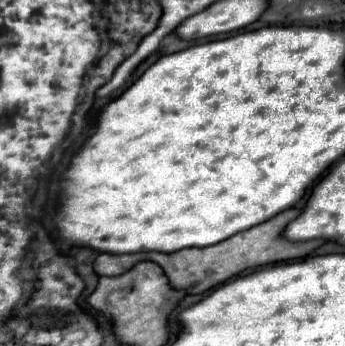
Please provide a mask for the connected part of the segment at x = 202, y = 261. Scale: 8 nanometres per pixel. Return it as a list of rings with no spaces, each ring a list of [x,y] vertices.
[[[288,209],[272,219],[268,219],[268,223],[260,223],[248,231],[242,231],[240,235],[234,235],[232,239],[226,239],[224,243],[212,245],[212,247],[202,247],[202,249],[182,249],[176,253],[156,253],[156,251],[148,251],[148,253],[132,253],[132,255],[98,255],[94,261],[94,271],[96,275],[106,275],[106,277],[116,277],[122,275],[124,271],[128,271],[130,267],[134,267],[140,261],[154,261],[156,265],[160,265],[166,273],[166,277],[170,279],[170,285],[174,289],[184,289],[186,293],[198,295],[198,293],[206,293],[208,289],[232,279],[234,275],[244,273],[246,269],[252,267],[262,267],[268,263],[280,263],[280,261],[290,261],[290,259],[302,259],[306,255],[310,255],[316,247],[320,247],[324,241],[300,241],[300,243],[290,243],[286,239],[280,237],[282,229],[296,219],[300,213],[300,209]]]

